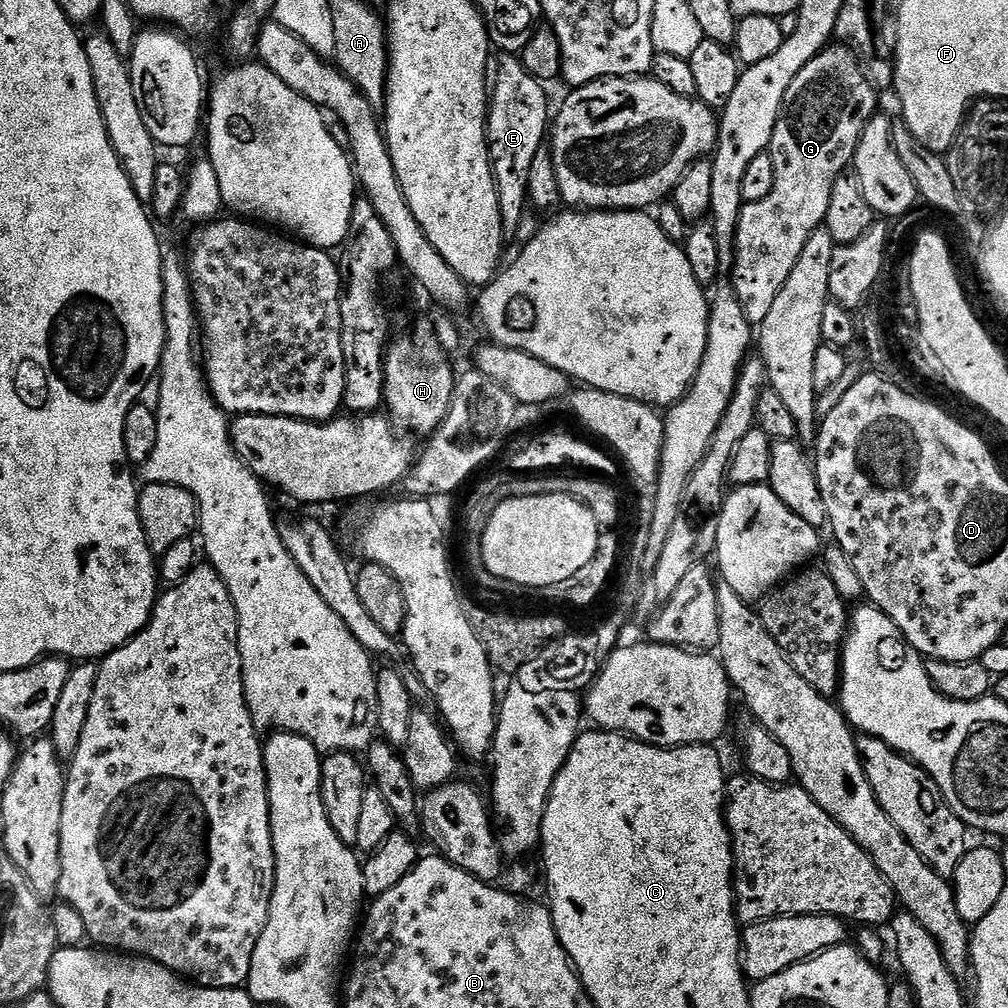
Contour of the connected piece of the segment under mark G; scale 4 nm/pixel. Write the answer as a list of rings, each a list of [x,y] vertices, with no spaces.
[[[839,42],[806,62],[806,66],[798,70],[798,78],[790,82],[790,90],[786,90],[770,145],[770,155],[774,162],[774,190],[770,190],[762,202],[750,202],[741,210],[734,245],[734,263],[730,268],[730,286],[753,326],[760,325],[762,318],[766,318],[774,298],[778,298],[778,290],[782,290],[786,278],[790,278],[790,270],[794,270],[810,234],[822,227],[826,210],[830,210],[834,182],[849,171],[856,158],[862,130],[877,115],[876,96],[878,90],[864,71],[860,57]]]

